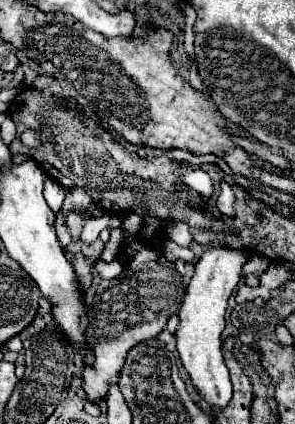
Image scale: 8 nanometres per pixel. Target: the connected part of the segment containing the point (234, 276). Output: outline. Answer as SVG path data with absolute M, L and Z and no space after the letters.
M212 248L204 252L202 258L196 262L194 276L186 288L186 296L180 308L180 326L176 330L178 354L196 390L212 408L224 408L224 404L228 404L232 398L230 372L224 364L224 356L220 350L220 334L224 330L224 312L228 306L228 298L242 278L242 266L246 260L246 252L230 248Z

